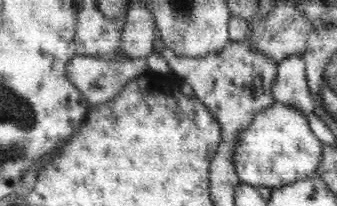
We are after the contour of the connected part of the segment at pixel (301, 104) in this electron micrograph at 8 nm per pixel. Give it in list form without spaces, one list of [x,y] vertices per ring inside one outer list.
[[[292,54],[277,63],[276,81],[272,85],[276,102],[292,106],[307,116],[314,111],[314,98],[307,82],[306,60]]]

